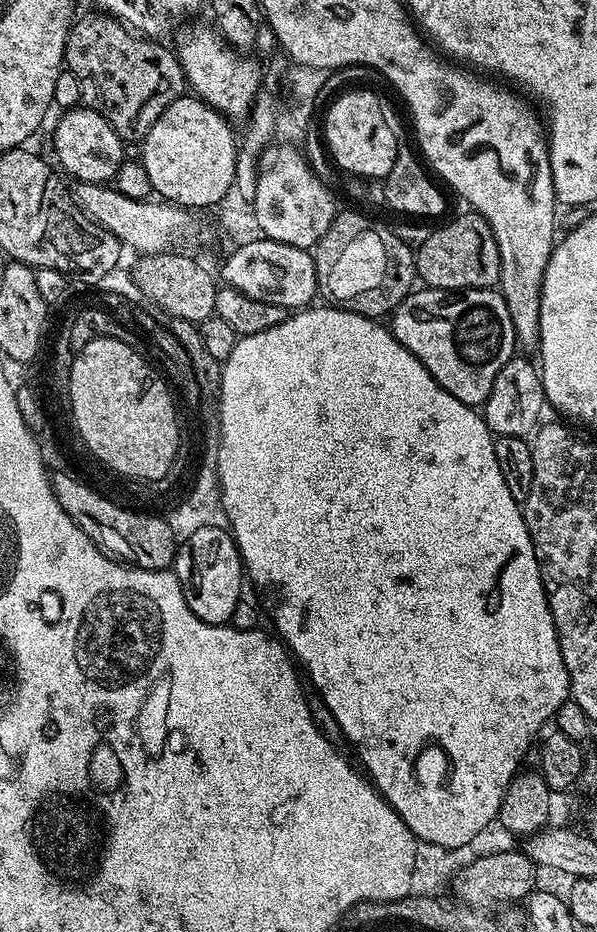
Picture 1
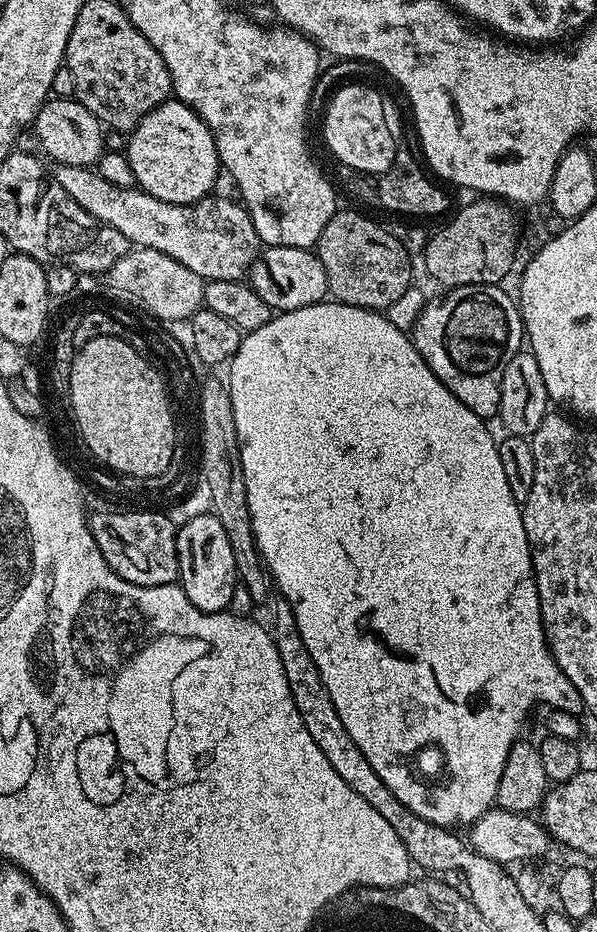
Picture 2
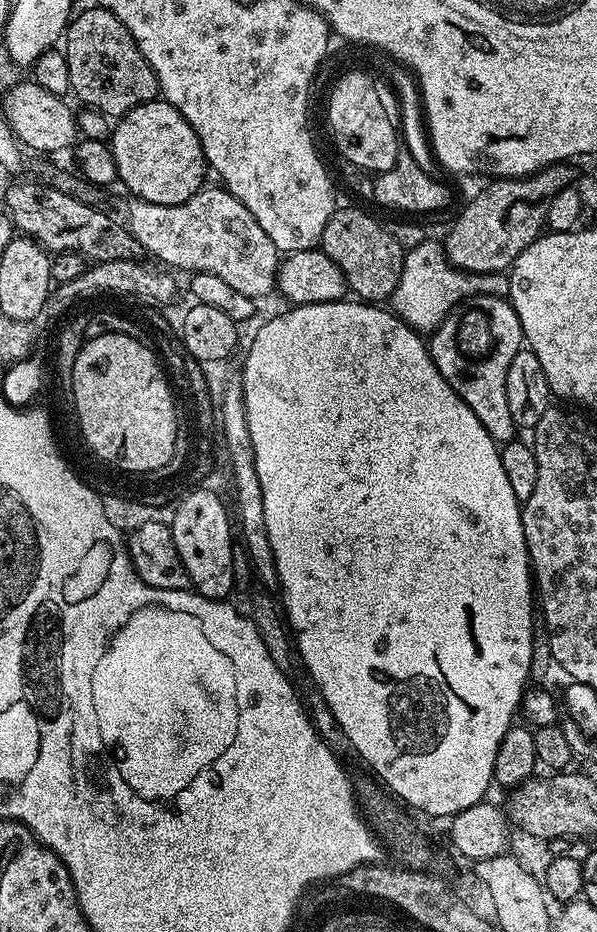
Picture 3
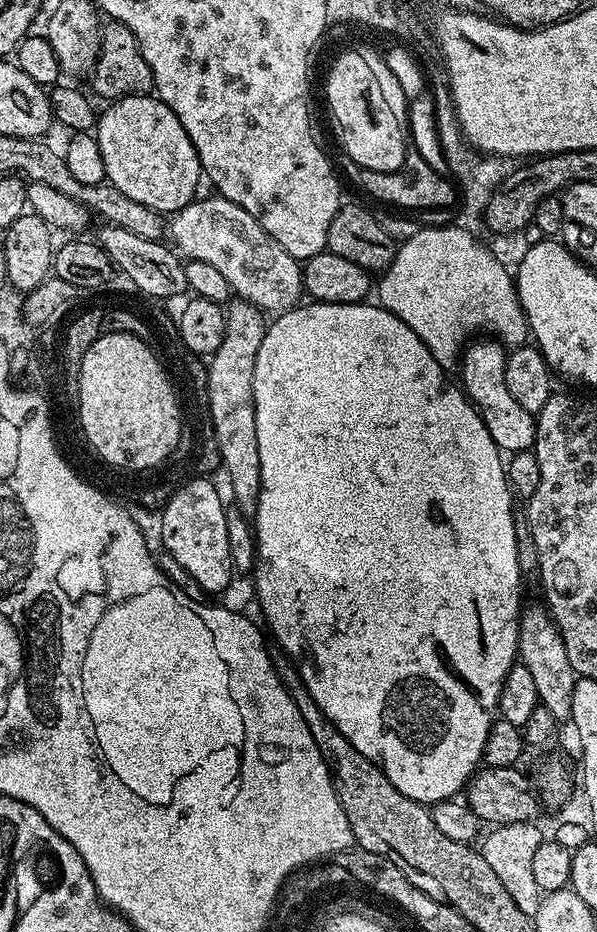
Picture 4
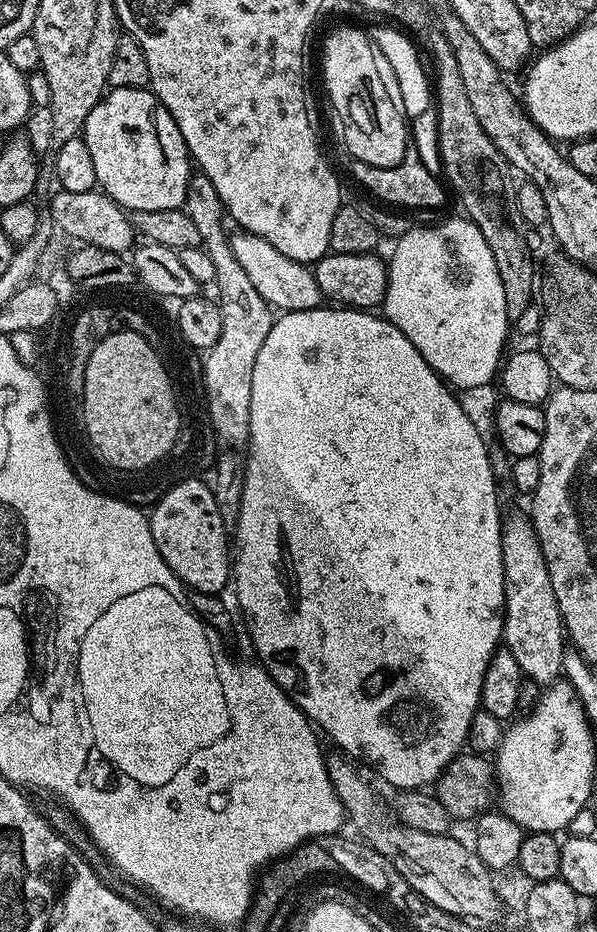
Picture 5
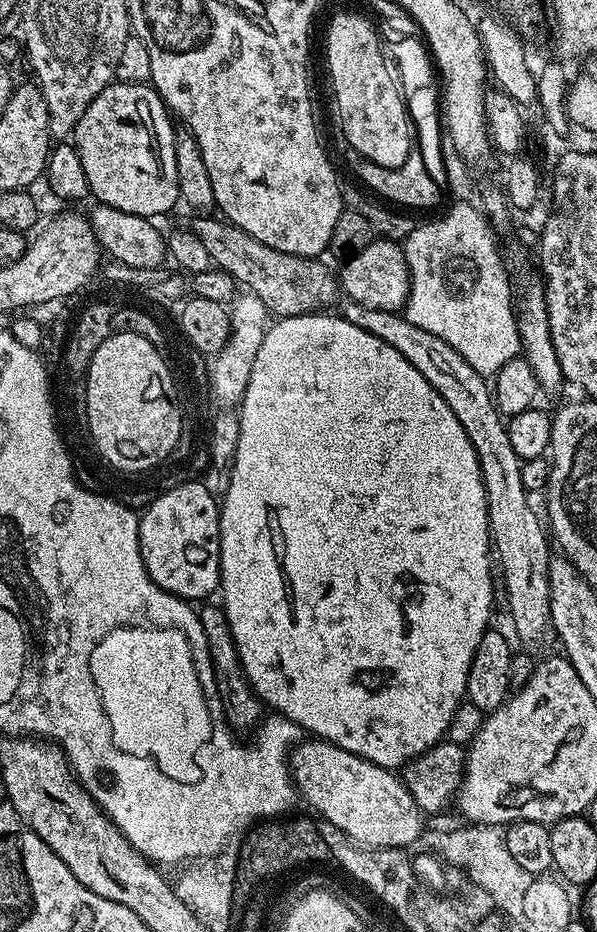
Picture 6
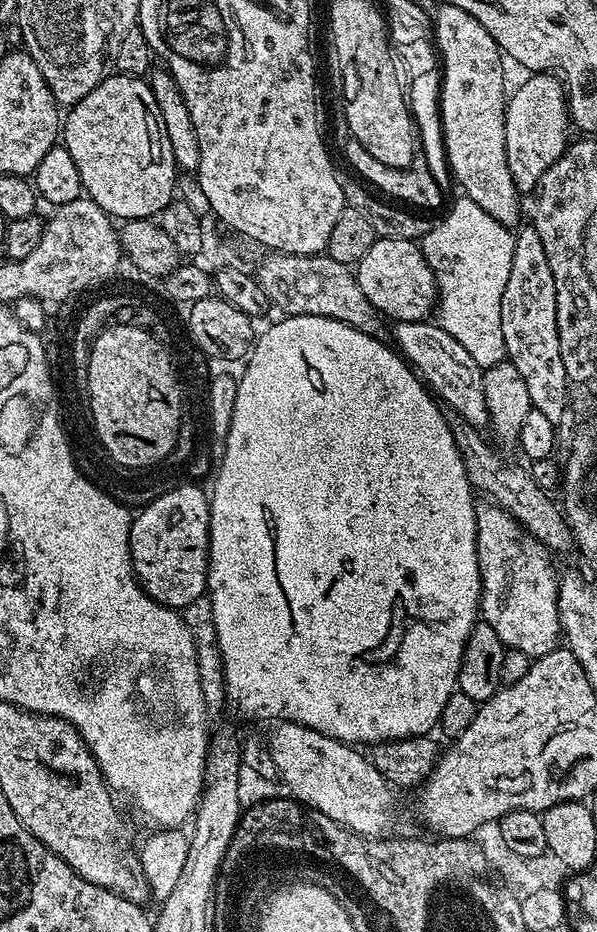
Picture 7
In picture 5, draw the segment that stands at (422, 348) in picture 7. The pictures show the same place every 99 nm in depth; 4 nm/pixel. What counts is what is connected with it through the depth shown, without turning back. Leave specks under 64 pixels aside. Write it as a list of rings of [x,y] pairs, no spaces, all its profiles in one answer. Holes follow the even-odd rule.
[[[238,230],[229,237],[229,245],[236,260],[242,265],[248,278],[260,296],[276,310],[285,312],[301,312],[306,309],[319,308],[323,305],[324,297],[317,284],[316,275],[304,264],[294,259],[286,258],[265,239],[251,235],[249,232]],[[508,513],[501,521],[504,572],[503,643],[518,661],[521,673],[538,685],[547,686],[561,677],[566,633],[554,595],[541,544],[531,519],[524,513]]]

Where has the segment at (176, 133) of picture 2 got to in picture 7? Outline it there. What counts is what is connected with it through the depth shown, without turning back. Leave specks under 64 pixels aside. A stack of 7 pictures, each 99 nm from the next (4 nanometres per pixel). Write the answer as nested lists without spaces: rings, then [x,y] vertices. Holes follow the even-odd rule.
[[[107,75],[77,104],[67,109],[62,120],[62,147],[70,150],[74,166],[78,166],[80,187],[109,216],[117,221],[146,220],[155,217],[174,198],[178,188],[175,164],[158,103],[147,79],[139,76]]]

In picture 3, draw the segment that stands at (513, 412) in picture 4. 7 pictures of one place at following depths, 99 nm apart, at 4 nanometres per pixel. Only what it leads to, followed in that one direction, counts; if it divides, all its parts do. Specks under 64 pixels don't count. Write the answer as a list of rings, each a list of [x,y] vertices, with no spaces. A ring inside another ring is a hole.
[[[477,294],[467,296],[455,304],[448,317],[436,327],[430,336],[430,351],[434,366],[450,382],[450,386],[474,410],[478,422],[497,442],[515,440],[518,429],[514,414],[510,414],[510,402],[506,402],[506,370],[514,354],[522,351],[524,331],[518,322],[518,314],[503,296]]]

